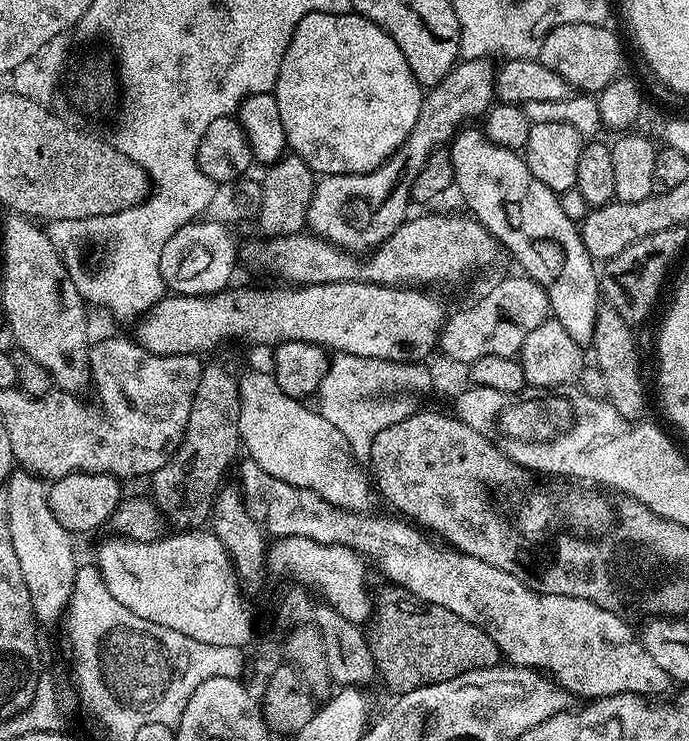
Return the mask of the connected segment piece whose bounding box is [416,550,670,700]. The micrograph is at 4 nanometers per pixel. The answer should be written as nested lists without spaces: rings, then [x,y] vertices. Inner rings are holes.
[[[455,550],[452,572],[416,562],[416,586],[422,588],[422,595],[418,599],[425,604],[442,606],[444,610],[450,610],[464,621],[479,626],[481,632],[491,638],[510,664],[542,671],[563,690],[573,697],[582,697],[582,700],[617,696],[623,692],[645,698],[663,697],[660,695],[670,687],[668,676],[656,665],[654,658],[650,658],[637,633],[635,636],[628,629],[627,622],[611,612],[611,607],[576,596],[535,592],[525,581],[523,584],[517,578],[515,573],[502,571],[481,559]]]

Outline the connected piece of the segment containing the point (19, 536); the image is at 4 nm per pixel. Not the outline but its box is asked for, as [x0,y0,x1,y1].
[4,471,78,625]

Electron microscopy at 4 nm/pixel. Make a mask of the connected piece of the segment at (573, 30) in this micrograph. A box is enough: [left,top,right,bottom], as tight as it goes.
[538,24,622,94]

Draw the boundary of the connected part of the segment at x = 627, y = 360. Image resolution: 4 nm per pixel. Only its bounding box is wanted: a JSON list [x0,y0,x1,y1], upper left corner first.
[590,307,644,421]

